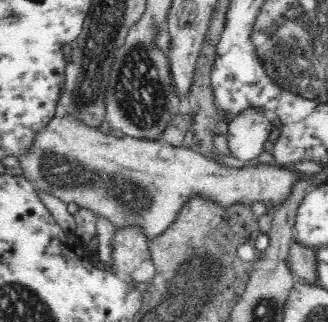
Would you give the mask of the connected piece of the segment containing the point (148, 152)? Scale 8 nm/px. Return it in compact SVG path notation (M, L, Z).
M61 111L53 114L43 126L37 128L31 145L25 148L18 158L21 173L33 182L39 191L53 195L67 206L75 203L80 209L91 211L95 217L108 219L118 229L135 227L149 242L171 227L187 199L195 192L217 201L224 207L235 203L250 203L252 206L256 202L276 206L287 199L290 185L303 175L278 165L271 167L263 163L247 165L243 170L219 166L195 149L173 147L165 142L136 139L127 135L115 137L108 133L105 126L87 124L75 115Z

